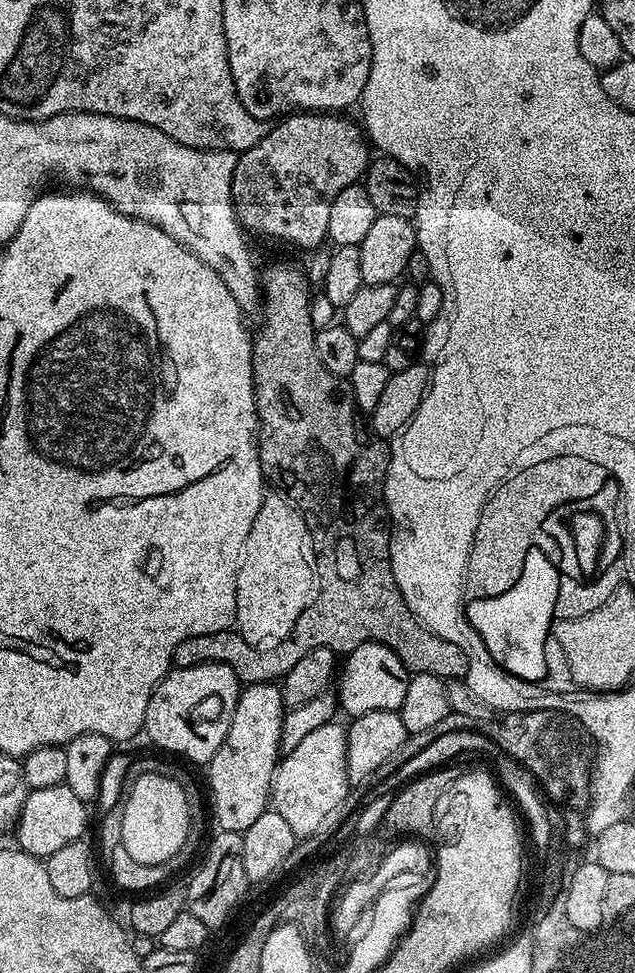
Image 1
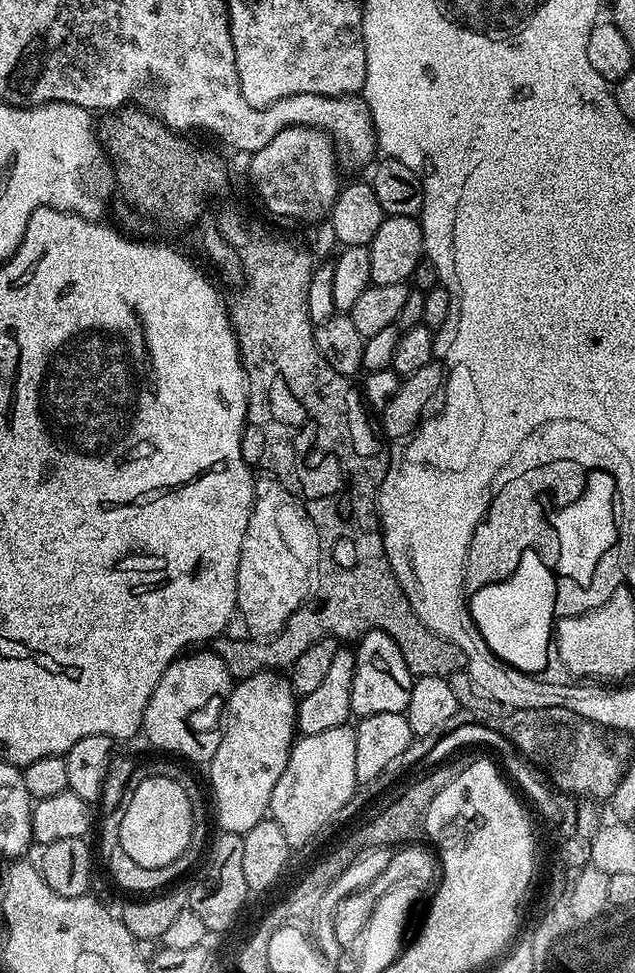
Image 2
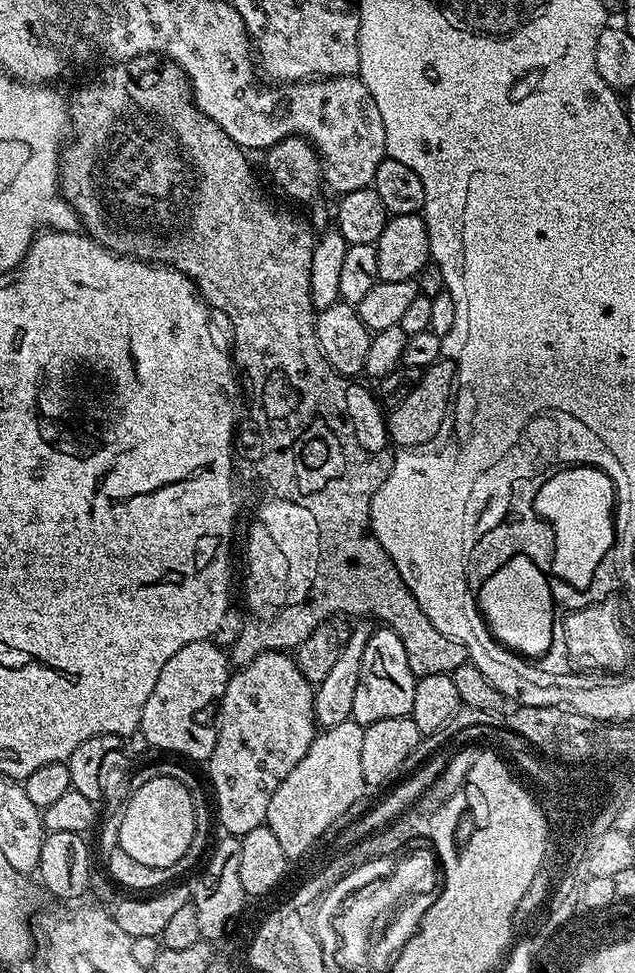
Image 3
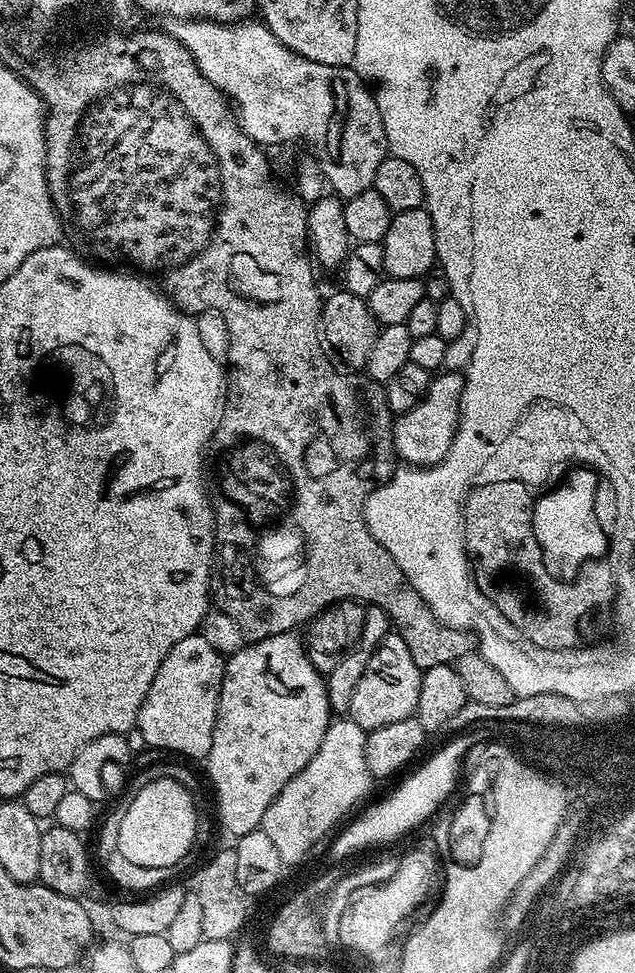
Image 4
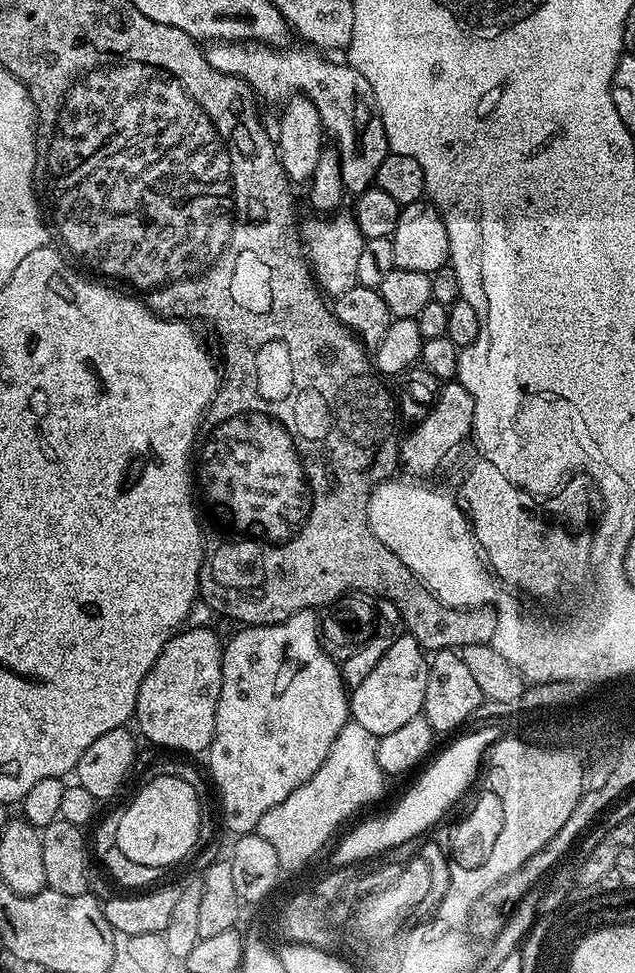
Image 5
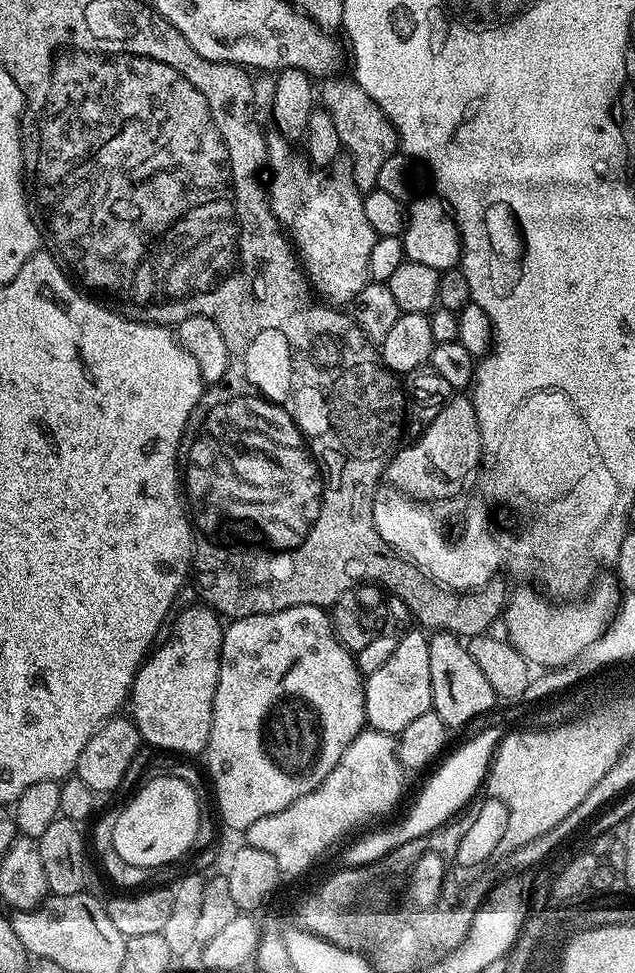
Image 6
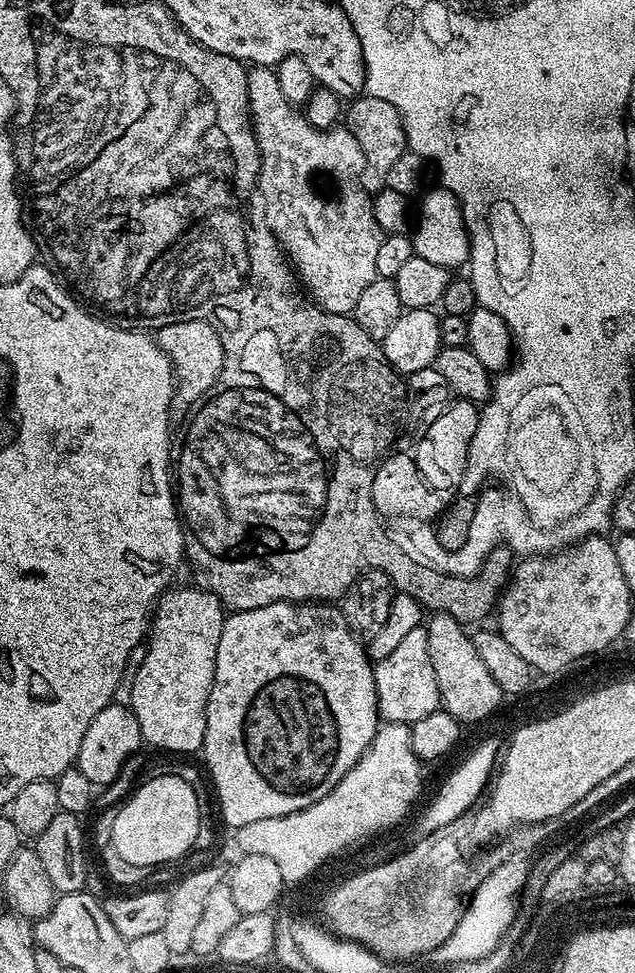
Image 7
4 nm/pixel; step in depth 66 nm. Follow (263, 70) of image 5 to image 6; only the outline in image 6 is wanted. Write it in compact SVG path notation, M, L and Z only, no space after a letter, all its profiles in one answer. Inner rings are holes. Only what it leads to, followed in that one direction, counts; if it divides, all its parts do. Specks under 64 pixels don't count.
M328 78L324 84L323 107L332 113L334 126L340 132L340 143L343 151L352 159L350 171L352 181L361 193L367 194L376 188L378 170L382 170L382 162L390 158L397 151L398 141L392 124L386 118L384 111L376 105L374 98L366 94L351 79Z

